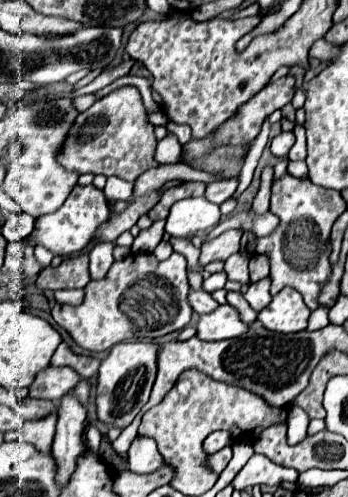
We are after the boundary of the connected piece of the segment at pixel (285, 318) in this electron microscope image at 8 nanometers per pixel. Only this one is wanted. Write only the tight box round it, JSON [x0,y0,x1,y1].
[257,287,309,333]

